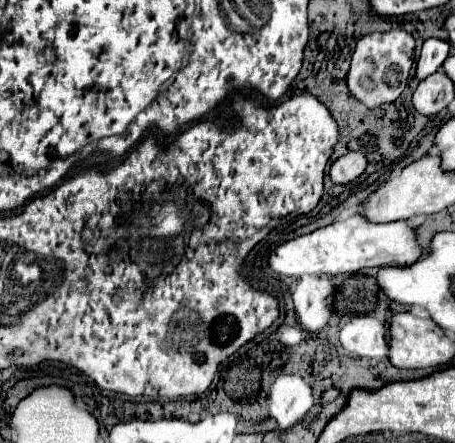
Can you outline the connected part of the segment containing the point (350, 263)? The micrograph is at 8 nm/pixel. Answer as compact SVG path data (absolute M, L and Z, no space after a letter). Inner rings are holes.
M353 215L343 221L335 221L333 225L321 227L309 235L295 237L283 245L279 245L271 257L269 267L281 275L353 275L365 267L389 267L389 265L411 265L415 263L425 249L417 241L415 227L409 221L395 223L371 223L363 215Z

